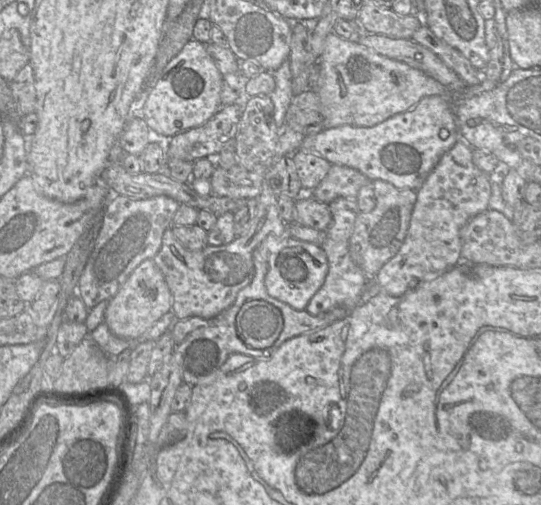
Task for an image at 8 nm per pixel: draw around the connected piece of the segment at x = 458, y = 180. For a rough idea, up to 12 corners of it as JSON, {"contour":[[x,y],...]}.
{"contour":[[459,139],[416,191],[402,246],[376,274],[399,297],[461,262],[490,176]]}

